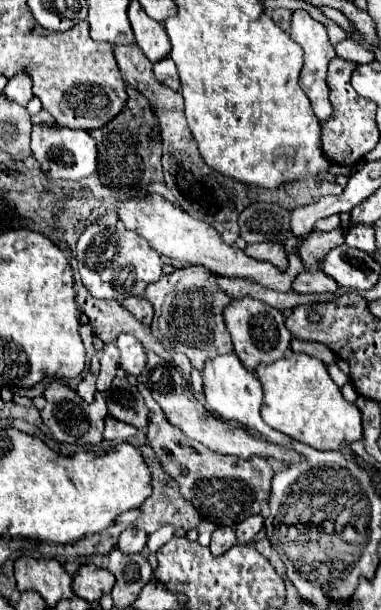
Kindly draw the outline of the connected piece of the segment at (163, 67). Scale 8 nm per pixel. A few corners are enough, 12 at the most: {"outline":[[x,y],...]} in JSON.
{"outline":[[170,56],[154,64],[156,80],[180,90],[176,64]]}

